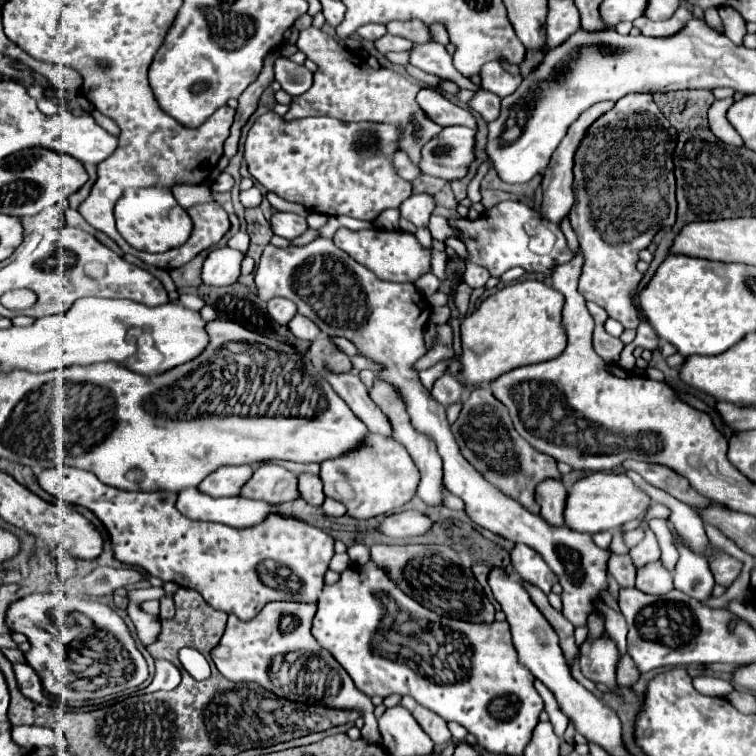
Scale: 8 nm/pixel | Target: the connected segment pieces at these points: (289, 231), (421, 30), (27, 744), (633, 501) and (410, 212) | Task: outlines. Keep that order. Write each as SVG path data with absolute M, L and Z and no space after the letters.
M276 211L270 217L270 227L272 227L274 235L280 235L284 239L294 239L308 229L304 217L296 215L296 213L280 213L280 211Z
M412 19L412 21L390 21L386 27L388 27L390 35L400 35L404 39L410 39L412 43L428 43L430 41L428 27L416 19Z
M12 726L14 730L14 743L24 749L34 749L42 745L54 745L54 731L46 727Z
M590 473L588 477L576 481L566 497L564 507L564 519L566 527L574 529L576 533L600 533L600 531L612 531L638 515L642 515L650 507L650 497L638 489L632 479L626 473Z
M420 193L420 195L408 197L400 205L400 215L410 223L414 223L416 227L428 227L428 217L432 215L434 207L436 207L434 197L428 193Z

